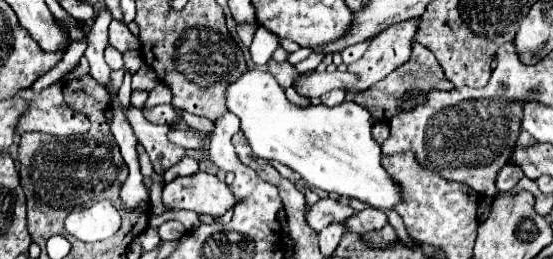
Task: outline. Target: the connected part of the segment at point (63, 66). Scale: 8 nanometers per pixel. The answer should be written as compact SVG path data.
M87 38L77 40L77 42L71 42L69 48L67 48L67 52L65 52L65 56L63 56L63 60L61 60L53 70L49 70L49 72L43 74L39 80L35 80L33 88L39 92L39 88L47 88L47 84L59 82L59 80L61 80L65 74L69 74L69 70L81 60L85 48L87 48Z

